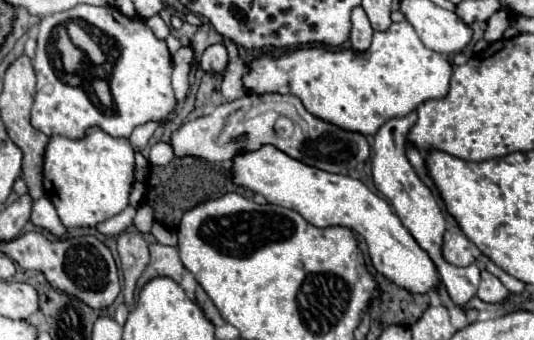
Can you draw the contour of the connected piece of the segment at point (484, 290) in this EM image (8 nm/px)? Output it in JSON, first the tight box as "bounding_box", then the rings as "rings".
{"bounding_box":[477,271,509,303],"rings":[[[483,271],[481,273],[481,285],[479,285],[479,291],[477,291],[477,297],[485,303],[501,303],[505,301],[509,295],[509,291],[503,287],[503,283],[491,275],[489,271]]]}

